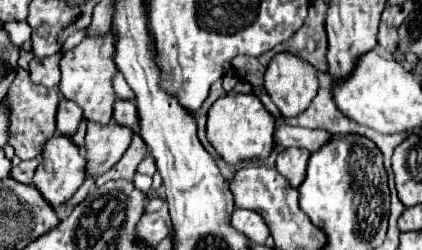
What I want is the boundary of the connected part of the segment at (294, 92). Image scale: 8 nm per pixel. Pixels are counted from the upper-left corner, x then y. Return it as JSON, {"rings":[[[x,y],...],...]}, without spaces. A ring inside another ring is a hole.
{"rings":[[[290,52],[276,54],[264,74],[264,88],[284,118],[304,112],[318,92],[318,76]]]}

